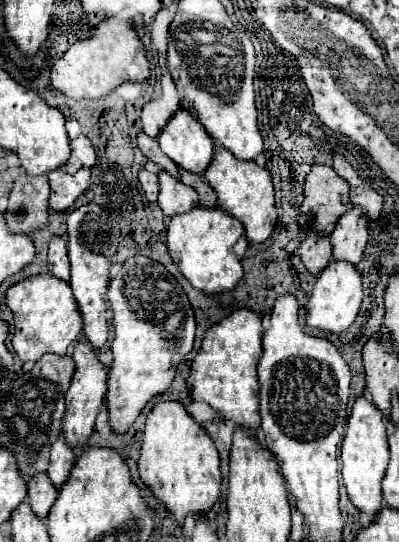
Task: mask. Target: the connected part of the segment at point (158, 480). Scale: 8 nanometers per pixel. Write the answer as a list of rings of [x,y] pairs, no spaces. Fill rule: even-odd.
[[[162,400],[150,410],[144,428],[138,472],[140,478],[174,514],[178,524],[184,524],[188,512],[210,512],[220,498],[220,456],[214,440],[178,400]]]

